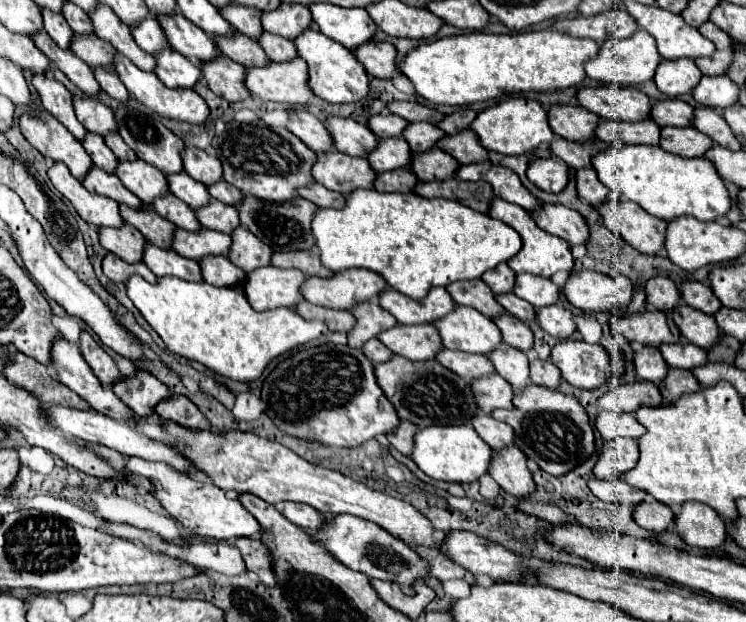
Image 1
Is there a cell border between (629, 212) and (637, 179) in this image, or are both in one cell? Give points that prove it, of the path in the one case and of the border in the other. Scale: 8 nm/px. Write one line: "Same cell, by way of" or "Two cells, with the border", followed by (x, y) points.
Two cells, with the border (618, 197), (637, 203), (642, 209), (646, 209), (648, 213), (654, 215), (654, 217), (659, 217), (667, 222)

